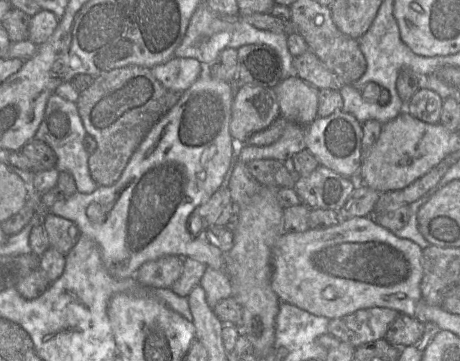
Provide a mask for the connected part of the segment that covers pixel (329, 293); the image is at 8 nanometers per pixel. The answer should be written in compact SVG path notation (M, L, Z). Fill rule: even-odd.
M372 215L355 216L325 229L308 229L280 236L271 252L271 287L281 302L329 320L372 307L391 308L415 317L417 303L422 299L422 257L423 249L417 243L396 236L378 224Z

